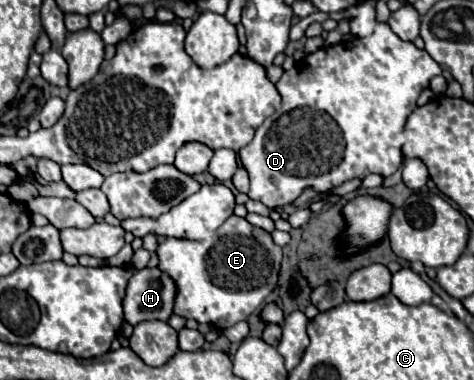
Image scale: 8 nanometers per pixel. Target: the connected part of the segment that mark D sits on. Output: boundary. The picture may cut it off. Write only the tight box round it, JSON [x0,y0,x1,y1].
[242,23,440,209]

